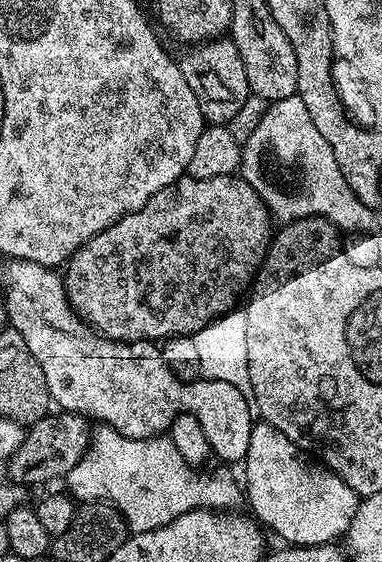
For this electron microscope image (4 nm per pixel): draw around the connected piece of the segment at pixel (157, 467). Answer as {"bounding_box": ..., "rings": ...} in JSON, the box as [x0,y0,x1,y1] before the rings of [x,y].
{"bounding_box":[66,424,242,534],"rings":[[[100,424],[91,431],[88,451],[84,458],[70,468],[66,479],[67,493],[77,503],[104,502],[115,507],[123,515],[124,523],[132,534],[141,534],[162,528],[178,516],[191,510],[215,510],[217,512],[236,508],[242,502],[242,490],[232,478],[224,474],[199,474],[197,467],[191,466],[182,458],[181,452],[168,436],[155,438],[131,438],[122,436],[114,428]]]}

